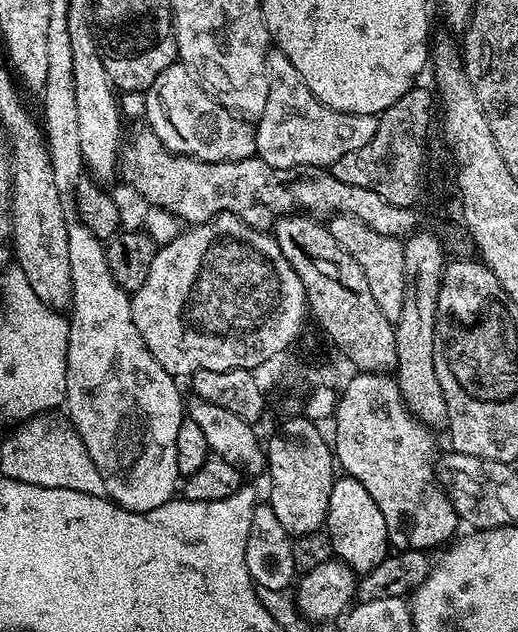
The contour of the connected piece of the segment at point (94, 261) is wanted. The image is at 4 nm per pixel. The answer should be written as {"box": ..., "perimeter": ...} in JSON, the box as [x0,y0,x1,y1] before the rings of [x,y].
{"box":[64,222,183,512],"perimeter":[[[80,222],[69,224],[67,254],[71,262],[73,298],[68,313],[69,341],[67,342],[67,390],[64,407],[69,408],[69,420],[74,432],[85,443],[87,454],[95,462],[103,478],[105,496],[128,512],[146,512],[174,499],[179,488],[179,473],[175,462],[175,441],[183,419],[183,400],[177,389],[178,381],[163,370],[159,362],[145,349],[145,339],[133,321],[129,305],[130,293],[120,288],[109,269],[105,244]]]}

